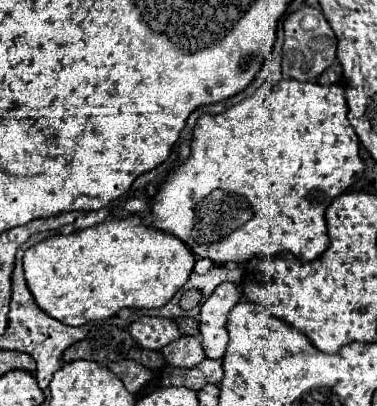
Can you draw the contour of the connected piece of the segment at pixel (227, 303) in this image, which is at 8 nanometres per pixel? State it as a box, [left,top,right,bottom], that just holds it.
[199,283,241,359]

